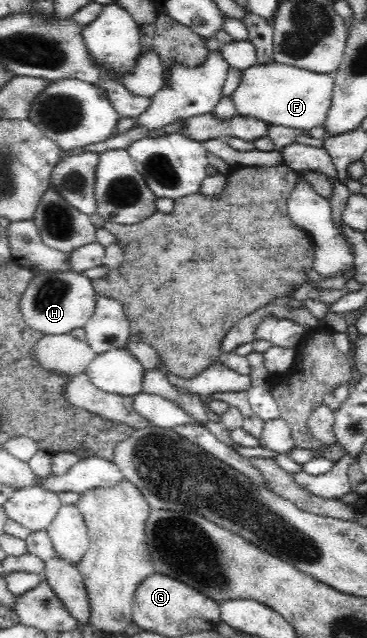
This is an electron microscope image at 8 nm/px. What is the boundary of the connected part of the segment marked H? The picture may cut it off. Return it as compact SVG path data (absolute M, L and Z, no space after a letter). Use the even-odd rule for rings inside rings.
M80 272L35 273L20 299L25 323L43 335L69 334L74 329L83 328L95 309L96 293L91 281Z

